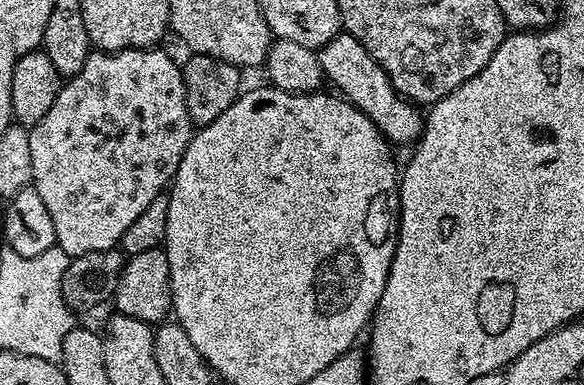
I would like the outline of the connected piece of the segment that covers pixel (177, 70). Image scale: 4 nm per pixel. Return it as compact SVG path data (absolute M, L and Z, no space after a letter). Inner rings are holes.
M162 47L150 48L126 48L120 52L92 51L91 56L81 66L76 76L70 77L60 87L53 106L49 106L49 114L41 118L41 122L30 125L29 128L29 151L33 157L33 174L35 179L33 186L37 194L41 194L41 202L45 202L45 210L53 218L53 230L55 231L55 243L58 248L68 257L74 258L90 252L104 252L116 247L122 241L125 230L137 222L141 210L153 202L170 185L175 178L175 172L179 168L181 158L189 146L193 135L193 125L189 118L189 110L185 106L185 86L183 85L183 69L167 52L162 52Z

